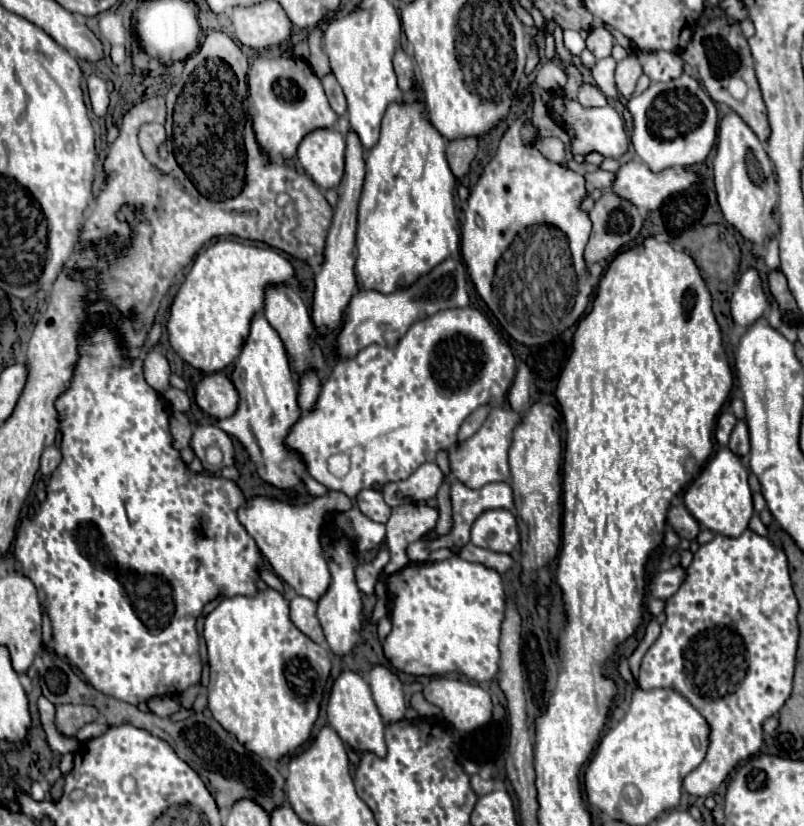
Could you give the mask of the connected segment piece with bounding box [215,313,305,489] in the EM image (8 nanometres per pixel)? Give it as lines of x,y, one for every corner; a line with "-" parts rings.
257,313
253,317
249,337
241,349
241,355
233,363
229,377
239,393
239,407
233,417
223,419
215,425
227,433
233,433
247,447
263,481
279,489
291,489
299,485
299,475
305,473
305,465
301,463
301,457
297,453
289,451
283,445
289,427
301,415
301,409
297,405
297,389
283,341
263,313

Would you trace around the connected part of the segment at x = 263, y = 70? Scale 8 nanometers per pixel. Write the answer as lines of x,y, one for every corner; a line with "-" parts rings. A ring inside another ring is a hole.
259,57
253,61
251,71
249,71
249,95
253,101
251,113
255,117
255,135
263,151
267,151
271,157
283,157
289,159
297,153
297,147
301,139
315,131
315,129
329,129
335,127
339,121
339,115
331,109
329,99
323,91
321,81
315,77
311,71
311,65
299,57

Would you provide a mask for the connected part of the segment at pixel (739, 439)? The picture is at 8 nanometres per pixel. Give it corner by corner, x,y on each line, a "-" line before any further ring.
743,419
737,421
733,433
731,433
731,441
729,441
729,449
741,457
749,455
749,429
747,423

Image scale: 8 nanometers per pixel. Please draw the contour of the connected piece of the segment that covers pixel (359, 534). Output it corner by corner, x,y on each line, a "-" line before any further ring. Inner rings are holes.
355,505
351,511
335,513
335,523
361,553
377,549
385,541
385,525
369,519

